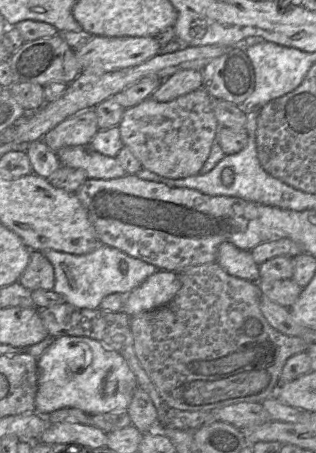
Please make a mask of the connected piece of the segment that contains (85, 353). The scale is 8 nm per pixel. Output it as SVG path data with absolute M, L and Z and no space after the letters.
M61 336L38 358L38 391L35 412L47 417L59 409L78 408L89 415L125 411L138 382L126 360L98 340Z

